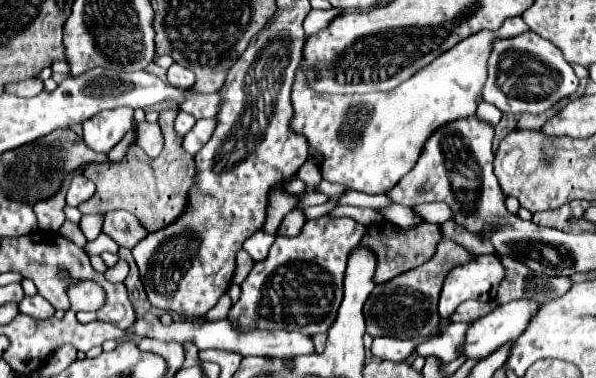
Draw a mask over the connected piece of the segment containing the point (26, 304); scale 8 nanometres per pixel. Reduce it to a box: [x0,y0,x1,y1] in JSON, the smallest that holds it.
[18,296,55,320]

